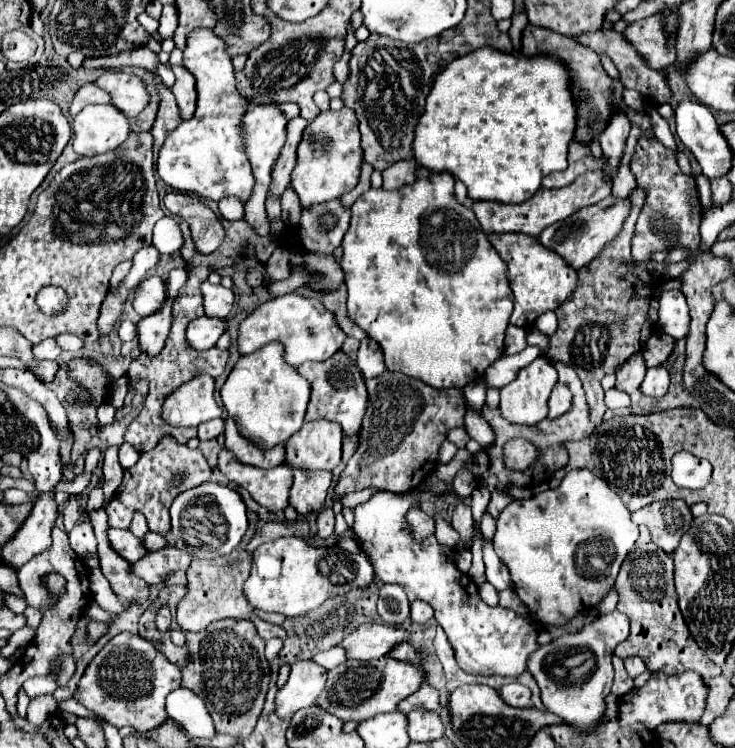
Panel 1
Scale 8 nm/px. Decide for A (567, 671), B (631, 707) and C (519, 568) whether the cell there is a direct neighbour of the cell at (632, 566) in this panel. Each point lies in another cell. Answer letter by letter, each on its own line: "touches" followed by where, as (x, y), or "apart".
A: touches (629, 628)
B: touches (680, 672)
C: touches (626, 555)

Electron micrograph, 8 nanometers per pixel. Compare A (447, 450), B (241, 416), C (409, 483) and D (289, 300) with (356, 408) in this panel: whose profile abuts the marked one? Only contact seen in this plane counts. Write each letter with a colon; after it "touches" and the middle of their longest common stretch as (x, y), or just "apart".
A: apart
B: touches (309, 392)
C: touches (366, 406)
D: touches (318, 361)

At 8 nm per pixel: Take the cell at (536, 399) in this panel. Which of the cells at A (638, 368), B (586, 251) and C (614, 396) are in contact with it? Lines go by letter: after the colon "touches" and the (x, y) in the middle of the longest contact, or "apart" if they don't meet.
A: apart
B: apart
C: apart

